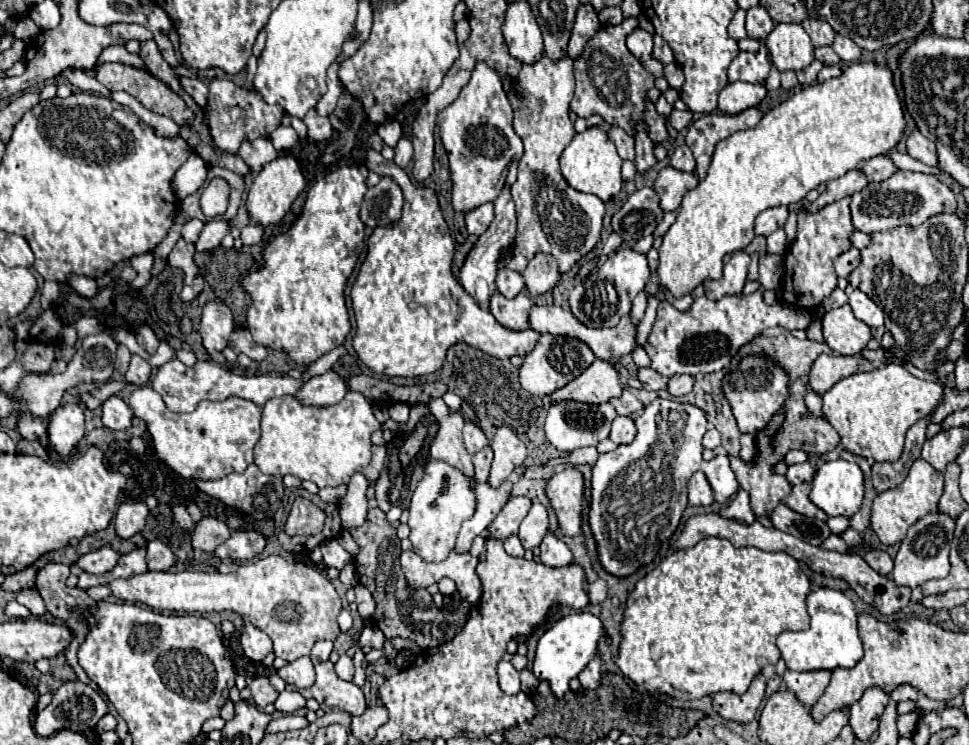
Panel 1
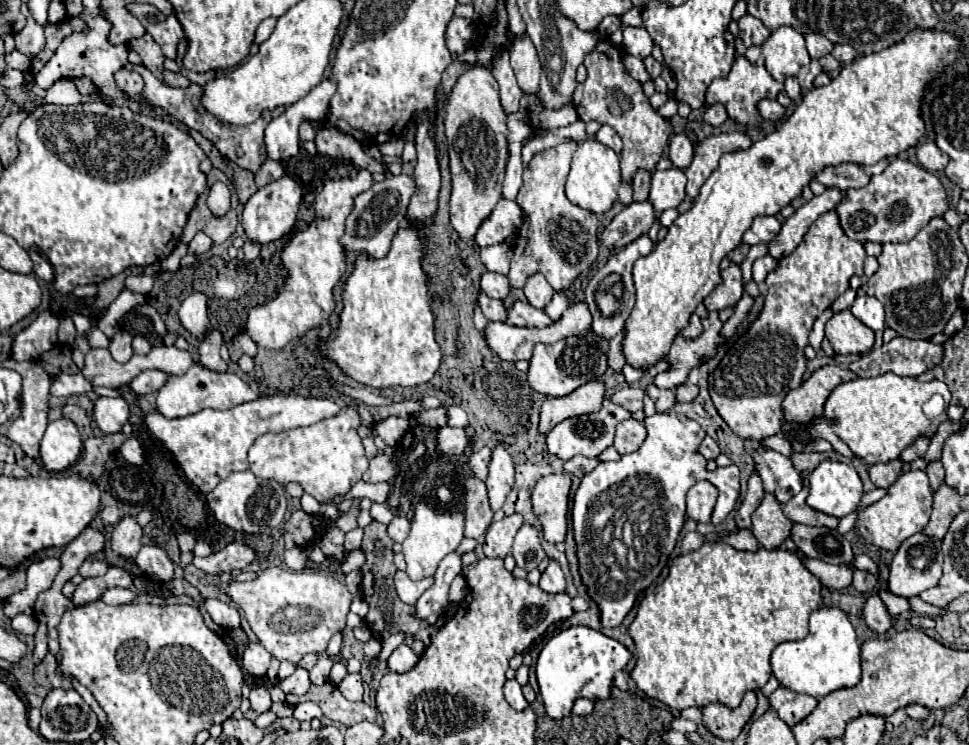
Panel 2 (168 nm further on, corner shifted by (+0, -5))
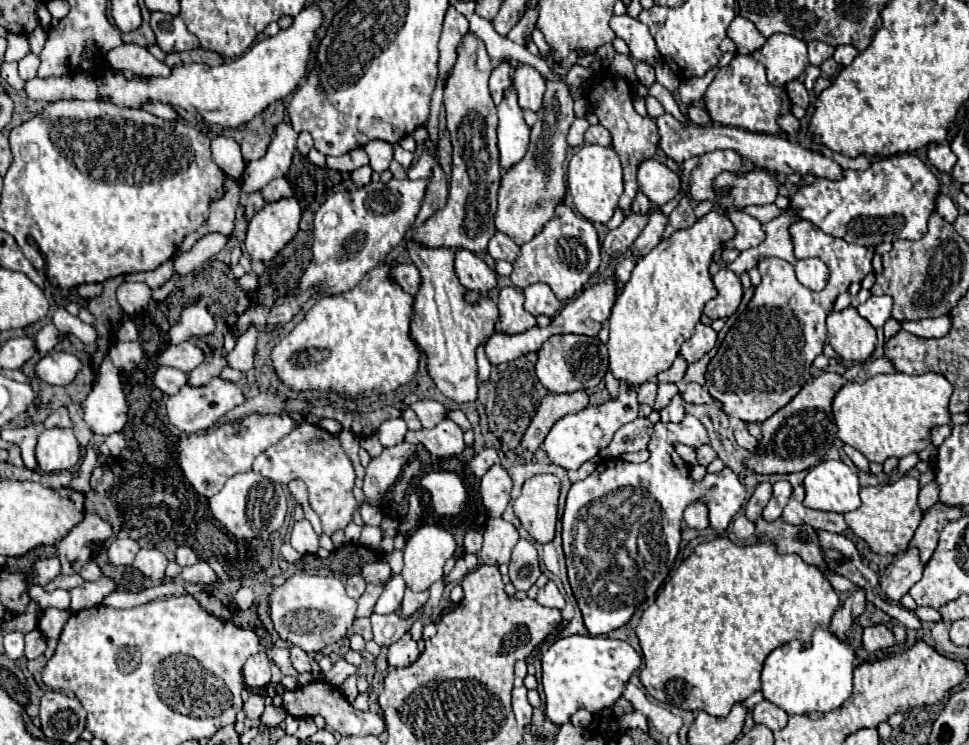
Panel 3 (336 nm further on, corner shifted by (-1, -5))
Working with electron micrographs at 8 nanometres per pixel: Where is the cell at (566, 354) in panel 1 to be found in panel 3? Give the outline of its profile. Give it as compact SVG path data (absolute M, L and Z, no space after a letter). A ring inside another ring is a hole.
M553 335L543 347L537 351L539 359L535 363L535 371L543 387L551 393L573 393L579 389L591 389L603 381L607 373L607 347L599 341L599 337L587 335Z

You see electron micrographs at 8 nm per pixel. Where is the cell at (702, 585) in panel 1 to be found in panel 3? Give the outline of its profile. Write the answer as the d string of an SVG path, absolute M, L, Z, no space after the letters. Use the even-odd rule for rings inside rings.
M727 537L699 543L693 553L671 573L657 591L653 605L643 611L637 625L637 637L643 649L645 665L639 673L641 683L661 703L677 709L705 711L713 717L729 715L735 703L745 701L761 689L761 669L765 657L793 639L809 647L817 627L827 629L833 613L839 607L839 597L831 583L797 555L777 553L773 543L735 545Z

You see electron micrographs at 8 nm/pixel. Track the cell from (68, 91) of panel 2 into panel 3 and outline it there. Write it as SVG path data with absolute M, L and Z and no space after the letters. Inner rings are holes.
M145 105L145 111L161 117L161 119L167 119L167 121L179 119L179 113L171 105Z

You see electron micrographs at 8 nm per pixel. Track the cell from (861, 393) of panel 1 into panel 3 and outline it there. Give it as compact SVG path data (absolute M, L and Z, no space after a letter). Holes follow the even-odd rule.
M939 373L875 375L863 385L845 383L833 401L837 437L859 449L869 461L883 463L887 457L907 457L931 445L931 429L949 425L949 397L953 385Z

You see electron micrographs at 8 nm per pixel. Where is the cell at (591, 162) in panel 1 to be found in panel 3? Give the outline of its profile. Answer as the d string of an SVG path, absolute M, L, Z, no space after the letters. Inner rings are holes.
M585 143L569 161L567 183L569 183L569 195L573 199L573 207L585 219L605 225L613 217L617 203L619 203L619 197L623 193L621 161L619 161L617 153L613 153L611 147Z

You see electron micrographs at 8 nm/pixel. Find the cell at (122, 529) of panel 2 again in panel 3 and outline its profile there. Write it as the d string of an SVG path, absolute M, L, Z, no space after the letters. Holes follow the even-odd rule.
M123 537L123 539L115 539L109 545L107 557L109 557L111 565L131 565L135 555L137 555L137 551L139 551L137 541L133 541L129 537Z

